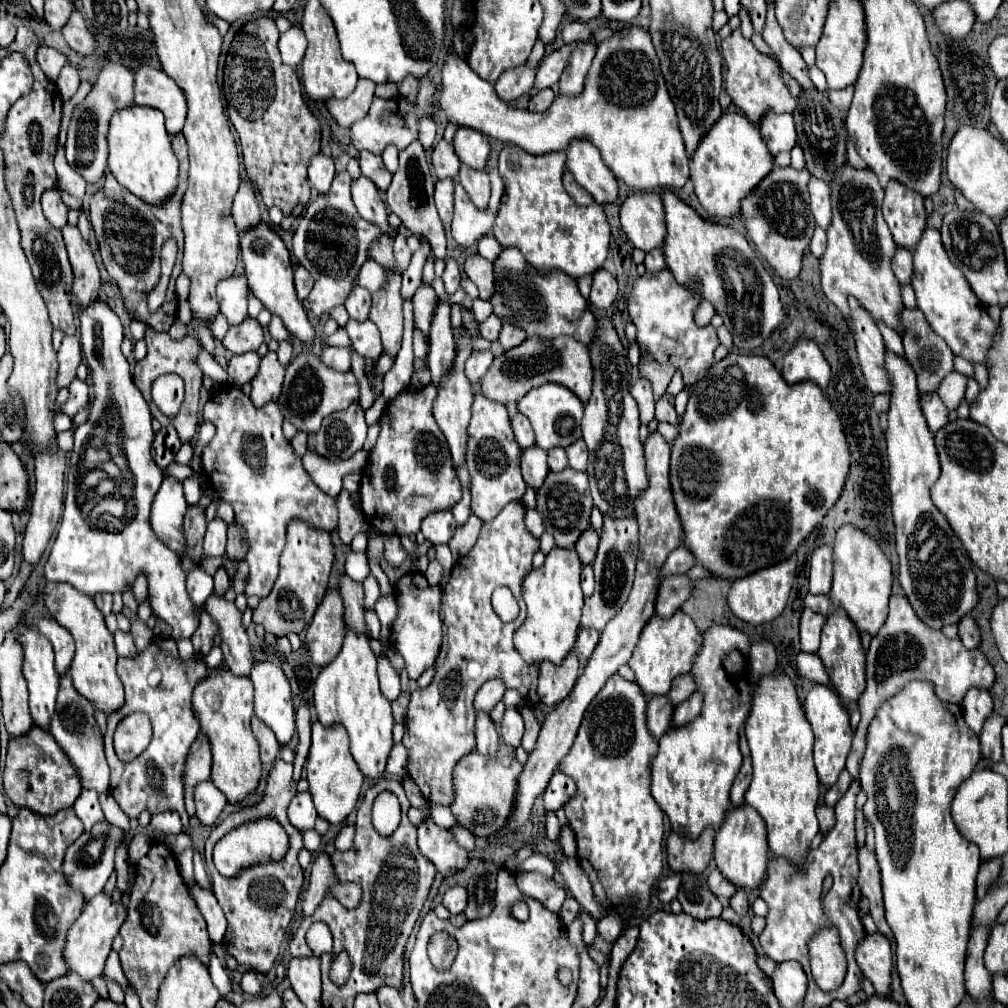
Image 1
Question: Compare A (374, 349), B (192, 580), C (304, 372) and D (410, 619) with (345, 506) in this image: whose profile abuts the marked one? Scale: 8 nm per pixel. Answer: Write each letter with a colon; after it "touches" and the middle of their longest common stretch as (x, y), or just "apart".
A: apart
B: apart
C: apart
D: apart

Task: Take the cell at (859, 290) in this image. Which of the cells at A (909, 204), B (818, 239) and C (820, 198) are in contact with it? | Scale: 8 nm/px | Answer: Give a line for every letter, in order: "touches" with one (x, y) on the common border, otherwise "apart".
A: touches (885, 220)
B: touches (826, 243)
C: touches (830, 206)

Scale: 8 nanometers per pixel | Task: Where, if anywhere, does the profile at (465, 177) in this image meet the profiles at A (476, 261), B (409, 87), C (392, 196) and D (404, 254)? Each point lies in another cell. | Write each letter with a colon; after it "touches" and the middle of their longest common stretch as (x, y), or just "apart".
A: apart
B: apart
C: apart
D: apart

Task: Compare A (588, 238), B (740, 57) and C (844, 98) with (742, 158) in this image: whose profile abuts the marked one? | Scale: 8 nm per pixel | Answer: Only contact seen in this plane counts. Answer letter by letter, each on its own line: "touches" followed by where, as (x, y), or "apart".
A: apart
B: touches (748, 117)
C: apart

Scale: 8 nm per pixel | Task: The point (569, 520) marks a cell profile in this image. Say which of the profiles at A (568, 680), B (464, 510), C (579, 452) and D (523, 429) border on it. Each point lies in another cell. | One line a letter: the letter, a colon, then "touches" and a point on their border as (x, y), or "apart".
A: apart
B: apart
C: touches (577, 469)
D: apart

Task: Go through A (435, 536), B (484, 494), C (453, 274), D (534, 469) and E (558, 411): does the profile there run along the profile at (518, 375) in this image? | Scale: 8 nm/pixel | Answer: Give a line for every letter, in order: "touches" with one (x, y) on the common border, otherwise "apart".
A: apart
B: touches (489, 398)
C: apart
D: apart
E: touches (555, 383)

